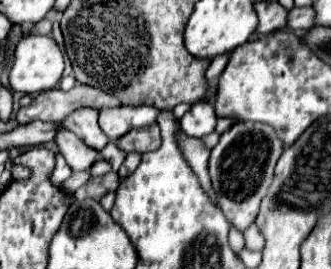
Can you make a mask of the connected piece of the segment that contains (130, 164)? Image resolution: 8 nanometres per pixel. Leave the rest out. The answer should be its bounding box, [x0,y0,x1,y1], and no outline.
[118,153,140,177]

